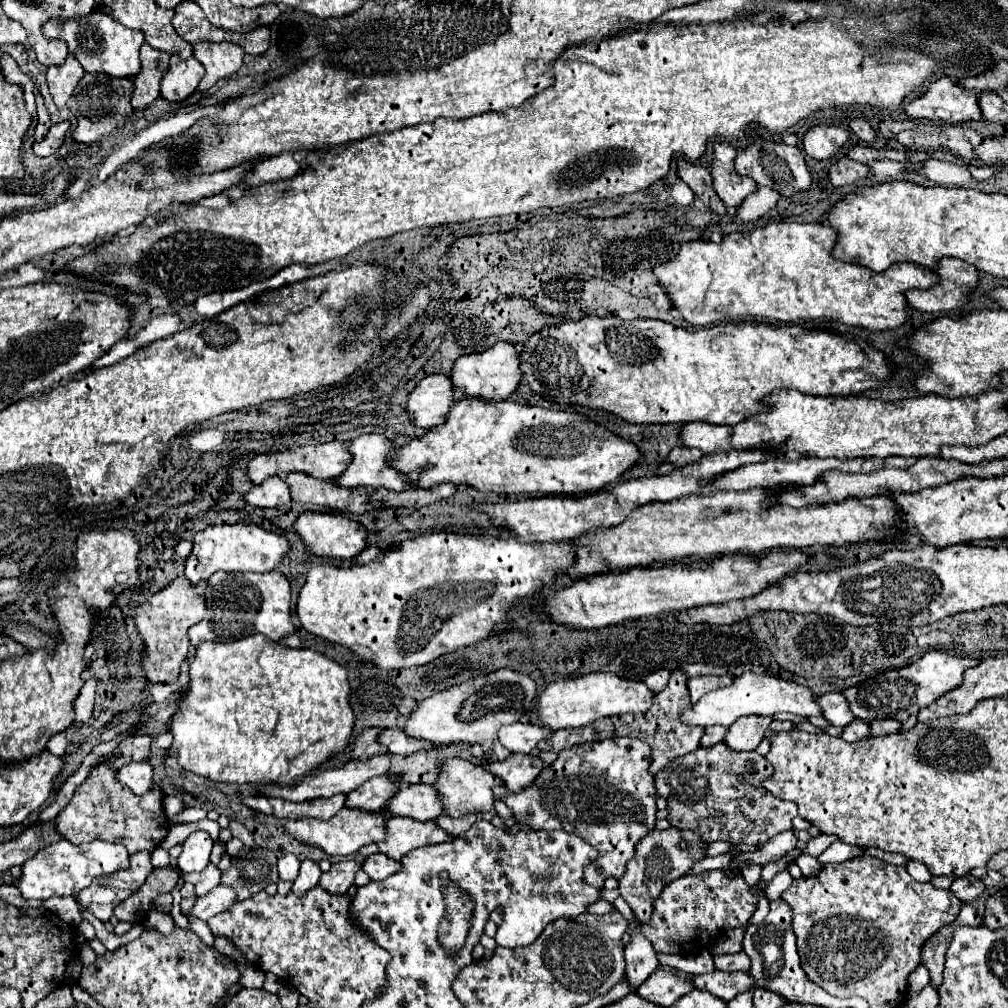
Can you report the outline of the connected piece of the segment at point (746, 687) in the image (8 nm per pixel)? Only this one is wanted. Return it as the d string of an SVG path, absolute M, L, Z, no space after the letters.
M745 672L745 674L737 676L731 686L713 690L709 694L705 694L699 702L695 702L691 706L691 710L687 710L683 714L683 722L691 724L691 726L705 726L705 728L713 726L713 724L731 726L741 716L751 716L751 714L773 716L779 712L789 712L789 714L797 714L803 718L823 716L823 710L817 704L817 698L811 688L795 684L791 680L781 680L775 676L757 676L753 672Z

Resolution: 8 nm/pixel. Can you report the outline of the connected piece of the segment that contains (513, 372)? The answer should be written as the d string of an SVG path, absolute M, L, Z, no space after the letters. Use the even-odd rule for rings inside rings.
M497 342L489 350L481 354L469 354L457 358L453 372L451 372L453 386L463 388L469 396L481 398L481 400L507 400L513 392L517 392L523 372L521 372L521 360L519 350L511 342Z

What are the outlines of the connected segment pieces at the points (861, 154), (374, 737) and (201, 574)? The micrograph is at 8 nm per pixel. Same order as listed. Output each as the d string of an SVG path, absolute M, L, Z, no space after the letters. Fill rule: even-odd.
M853 146L847 156L851 160L857 160L857 162L863 162L863 164L869 164L873 160L885 160L885 158L893 158L895 154L891 150L877 150L877 148L871 148L871 146Z
M381 728L363 730L355 740L353 758L371 758L377 754L387 754L387 748L379 742L379 734L381 734Z
M221 524L221 526L211 526L211 528L205 528L201 532L195 534L193 538L193 552L189 554L187 562L185 562L185 576L193 582L193 584L199 584L201 580L209 580L217 570L223 570L223 572L271 572L275 570L283 556L289 552L289 540L281 534L275 534L275 532L267 532L263 530L261 526L257 524Z

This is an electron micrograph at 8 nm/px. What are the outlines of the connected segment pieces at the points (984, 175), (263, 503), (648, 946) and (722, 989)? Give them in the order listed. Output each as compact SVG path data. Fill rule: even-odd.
M967 166L967 168L973 174L973 178L977 178L977 180L989 180L997 172L995 166Z
M271 476L259 486L253 486L247 494L245 500L253 506L259 508L273 508L273 506L283 506L291 502L291 492L287 482L281 476Z
M635 918L637 928L631 930L631 942L625 946L625 960L627 960L627 970L625 976L629 982L633 982L635 988L639 988L645 978L657 968L659 960L653 950L653 944L645 938L641 930L641 922Z
M713 970L709 974L699 974L693 976L693 982L697 982L699 990L707 990L721 1000L731 1000L739 992L747 992L755 988L757 980L751 976L751 972L723 972L723 970Z

